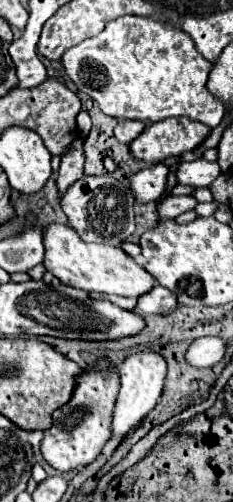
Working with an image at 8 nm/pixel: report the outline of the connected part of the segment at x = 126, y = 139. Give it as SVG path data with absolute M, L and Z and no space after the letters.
M121 121L115 127L115 137L121 143L131 143L143 129L145 129L145 123L141 123L141 121Z

